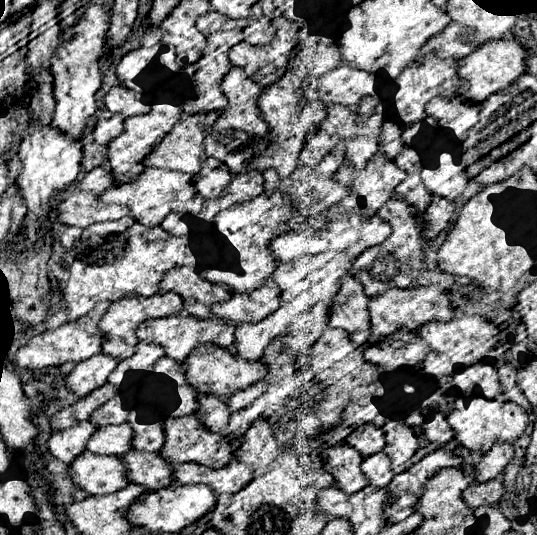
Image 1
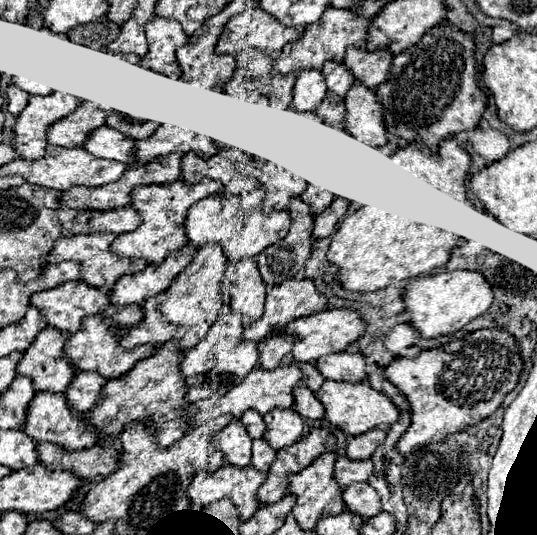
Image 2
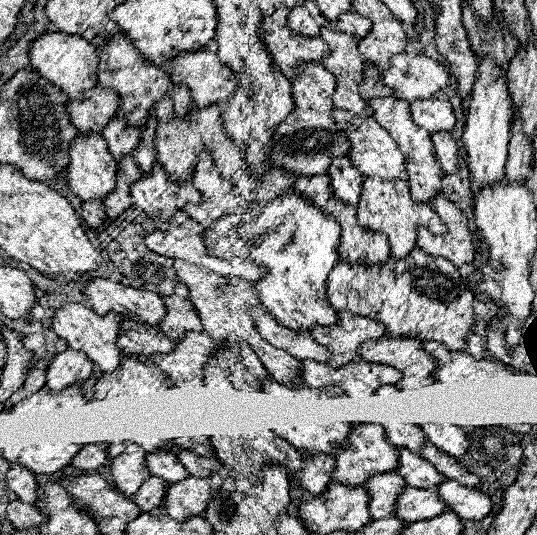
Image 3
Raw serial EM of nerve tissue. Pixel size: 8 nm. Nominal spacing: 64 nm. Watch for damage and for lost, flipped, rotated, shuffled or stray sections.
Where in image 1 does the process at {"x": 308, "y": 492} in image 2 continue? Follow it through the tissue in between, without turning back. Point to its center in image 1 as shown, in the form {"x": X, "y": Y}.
{"x": 448, "y": 521}

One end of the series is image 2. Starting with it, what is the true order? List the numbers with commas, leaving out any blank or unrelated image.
2, 1, 3

